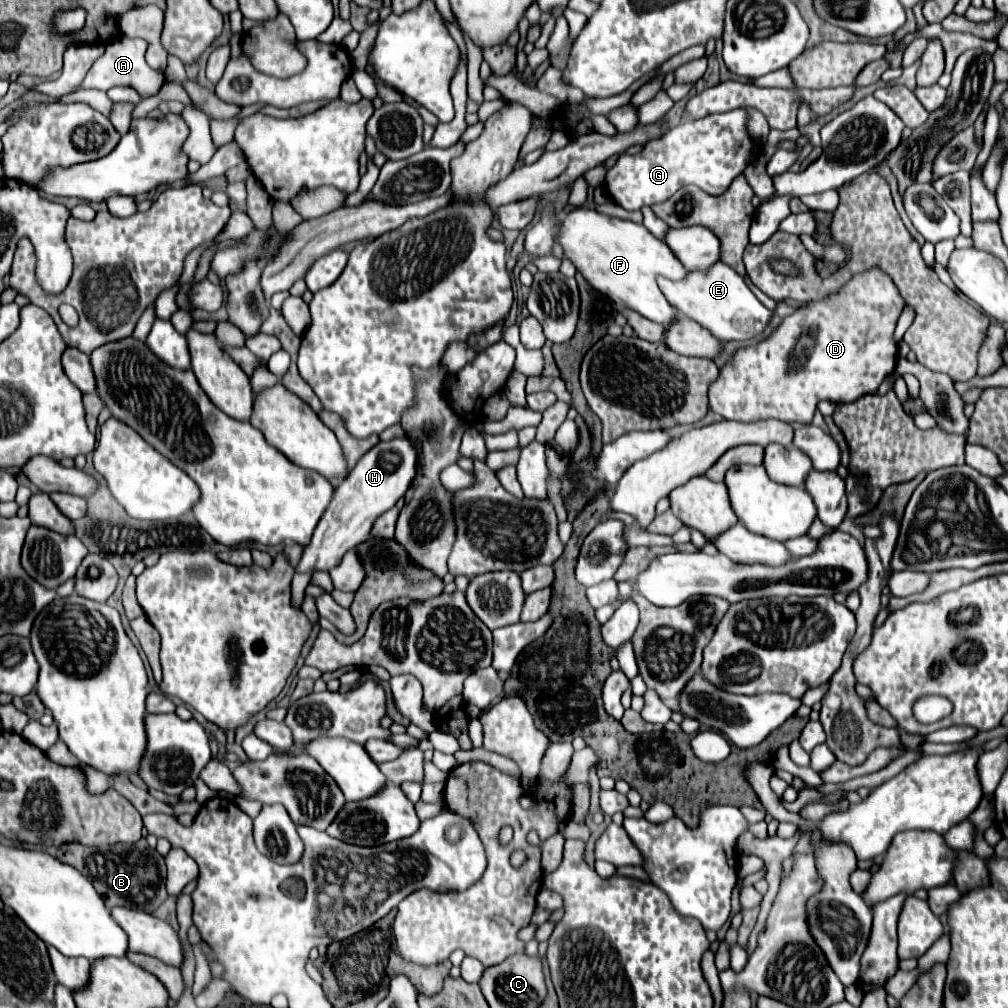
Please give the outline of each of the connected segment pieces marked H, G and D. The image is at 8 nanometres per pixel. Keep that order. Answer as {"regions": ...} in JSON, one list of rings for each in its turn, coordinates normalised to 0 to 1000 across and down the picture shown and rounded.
{"regions":[[[[389,435],[385,438],[375,438],[371,444],[367,444],[351,462],[347,472],[333,484],[331,494],[323,508],[319,510],[312,530],[310,538],[302,544],[300,556],[294,562],[298,567],[306,565],[327,565],[331,563],[337,554],[355,540],[363,538],[371,516],[387,506],[409,482],[413,474],[415,464],[415,452],[413,442],[407,435]]],[[[738,107],[720,113],[706,113],[694,119],[679,119],[661,135],[647,139],[635,153],[617,153],[603,169],[599,187],[603,194],[621,208],[649,204],[667,194],[679,183],[690,183],[702,192],[718,192],[726,179],[740,169],[756,151],[756,143],[742,131],[742,111]]],[[[867,264],[859,270],[847,272],[831,290],[821,292],[817,298],[802,300],[788,312],[780,313],[756,339],[732,345],[724,357],[714,363],[712,375],[702,383],[704,407],[722,417],[734,419],[770,415],[778,419],[802,421],[813,397],[841,401],[859,391],[869,391],[875,377],[883,373],[889,363],[891,341],[887,339],[887,325],[895,306],[897,298],[879,270],[873,270],[873,266]]]]}

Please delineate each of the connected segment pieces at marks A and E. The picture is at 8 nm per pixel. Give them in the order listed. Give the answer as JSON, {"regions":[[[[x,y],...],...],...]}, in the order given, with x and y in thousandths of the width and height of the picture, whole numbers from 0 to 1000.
{"regions":[[[[117,36],[113,38],[103,54],[91,63],[87,75],[83,77],[83,83],[81,87],[95,87],[95,89],[107,89],[111,85],[129,85],[133,87],[141,97],[149,97],[149,95],[155,95],[157,89],[161,87],[161,81],[163,81],[163,75],[151,67],[147,67],[145,60],[143,60],[143,54],[145,54],[145,46],[143,40],[139,38],[127,38],[127,36]]],[[[708,260],[698,270],[681,270],[677,278],[663,278],[659,274],[653,274],[651,280],[655,290],[667,302],[669,308],[692,319],[712,337],[744,337],[762,323],[762,317],[766,313],[766,310],[758,306],[754,298],[744,290],[744,286],[738,282],[738,276],[732,274],[718,260]]]]}

